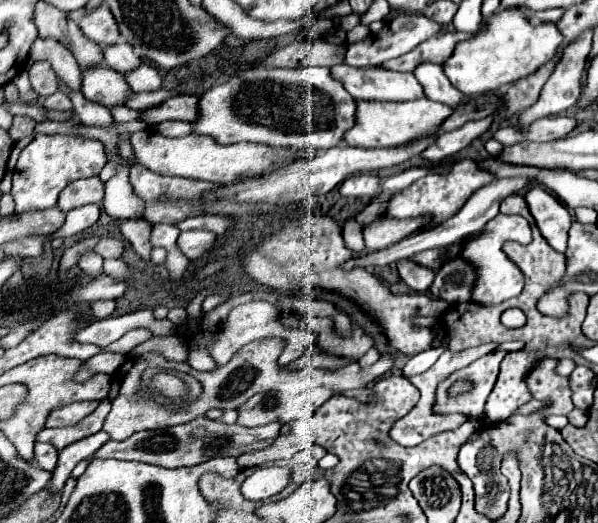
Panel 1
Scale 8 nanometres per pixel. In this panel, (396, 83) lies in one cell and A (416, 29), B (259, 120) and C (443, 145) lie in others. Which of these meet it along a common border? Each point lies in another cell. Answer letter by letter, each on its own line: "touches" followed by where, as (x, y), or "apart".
A: touches (360, 66)
B: touches (341, 84)
C: apart

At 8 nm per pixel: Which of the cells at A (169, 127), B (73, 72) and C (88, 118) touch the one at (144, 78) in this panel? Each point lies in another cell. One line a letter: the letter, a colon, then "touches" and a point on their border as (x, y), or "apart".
A: apart
B: apart
C: apart

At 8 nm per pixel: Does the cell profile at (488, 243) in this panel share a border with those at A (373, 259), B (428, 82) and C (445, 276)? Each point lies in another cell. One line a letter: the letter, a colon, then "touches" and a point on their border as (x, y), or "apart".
A: touches (487, 223)
B: apart
C: touches (473, 272)

